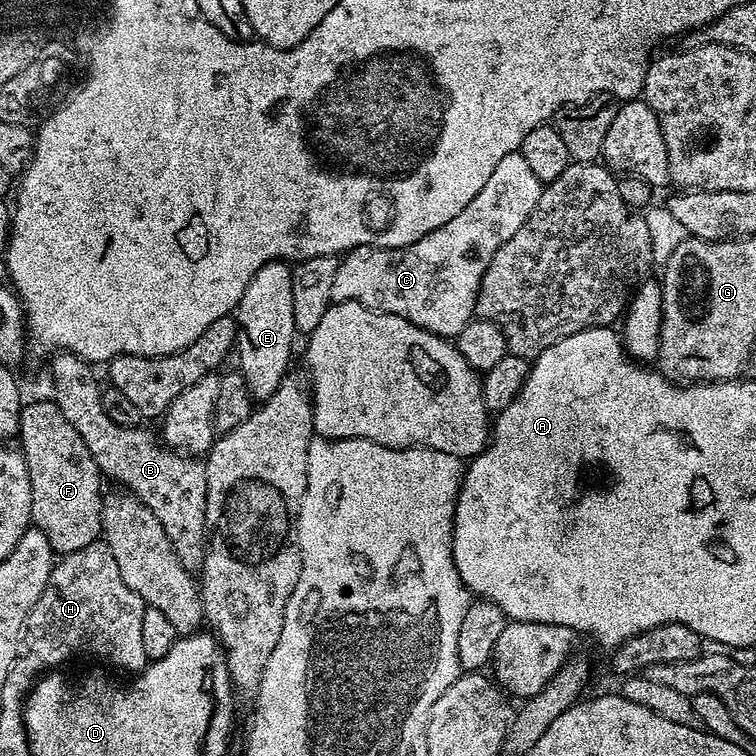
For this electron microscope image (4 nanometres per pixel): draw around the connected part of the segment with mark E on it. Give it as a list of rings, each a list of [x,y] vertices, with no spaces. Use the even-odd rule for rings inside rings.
[[[278,260],[262,266],[262,270],[250,278],[250,286],[246,286],[242,294],[234,319],[238,325],[238,370],[246,378],[253,401],[263,402],[278,390],[282,378],[293,367],[292,343],[298,339],[298,333],[294,322],[292,268]]]

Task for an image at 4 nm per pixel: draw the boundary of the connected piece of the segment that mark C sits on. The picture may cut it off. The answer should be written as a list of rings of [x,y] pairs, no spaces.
[[[511,152],[494,166],[494,174],[486,181],[486,186],[474,194],[474,199],[458,213],[450,218],[446,226],[438,226],[430,234],[418,238],[410,246],[401,248],[371,248],[358,246],[351,252],[343,253],[340,266],[334,274],[333,301],[358,302],[376,312],[385,312],[406,318],[414,322],[422,330],[430,330],[445,338],[455,338],[476,316],[476,299],[482,286],[482,278],[486,274],[486,266],[490,266],[490,258],[498,254],[498,246],[510,242],[518,230],[522,230],[522,222],[530,218],[534,206],[538,206],[538,198],[542,185],[530,171],[526,158],[520,152]]]

